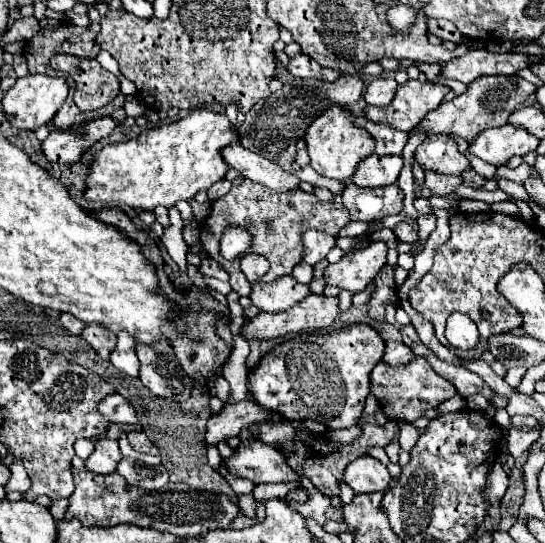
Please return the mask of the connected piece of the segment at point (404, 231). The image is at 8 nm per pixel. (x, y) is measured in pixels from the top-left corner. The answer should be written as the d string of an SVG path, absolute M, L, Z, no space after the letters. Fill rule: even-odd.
M400 222L394 226L394 234L402 240L402 242L416 242L418 240L418 228L414 228L412 224Z

